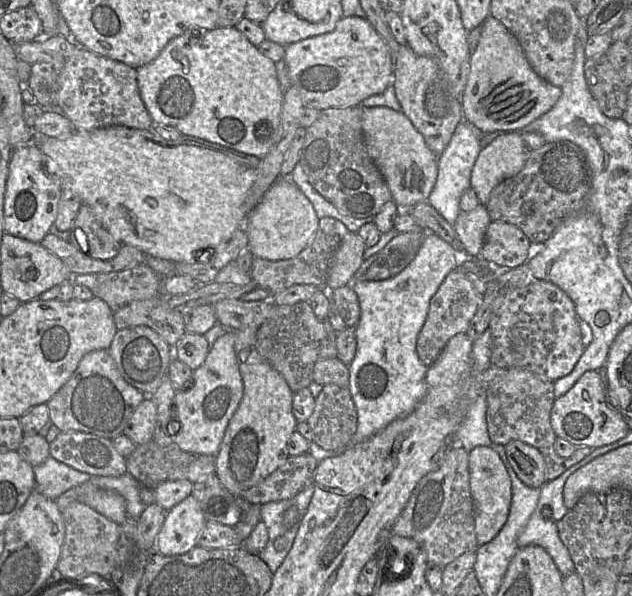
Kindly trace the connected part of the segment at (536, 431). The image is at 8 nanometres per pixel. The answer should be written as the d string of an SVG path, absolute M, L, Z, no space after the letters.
M509 368L502 370L496 374L486 388L486 421L491 441L495 444L505 445L511 440L519 440L537 448L545 460L546 482L559 477L568 468L578 463L594 449L590 447L577 447L574 453L568 458L563 458L557 454L554 447L557 435L551 426L550 417L555 399L554 381L541 377L526 368Z

